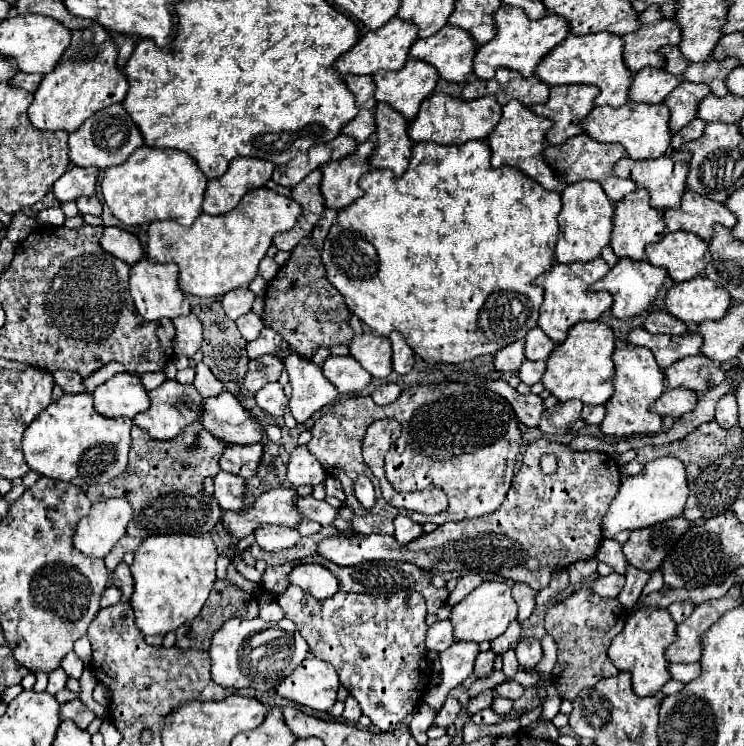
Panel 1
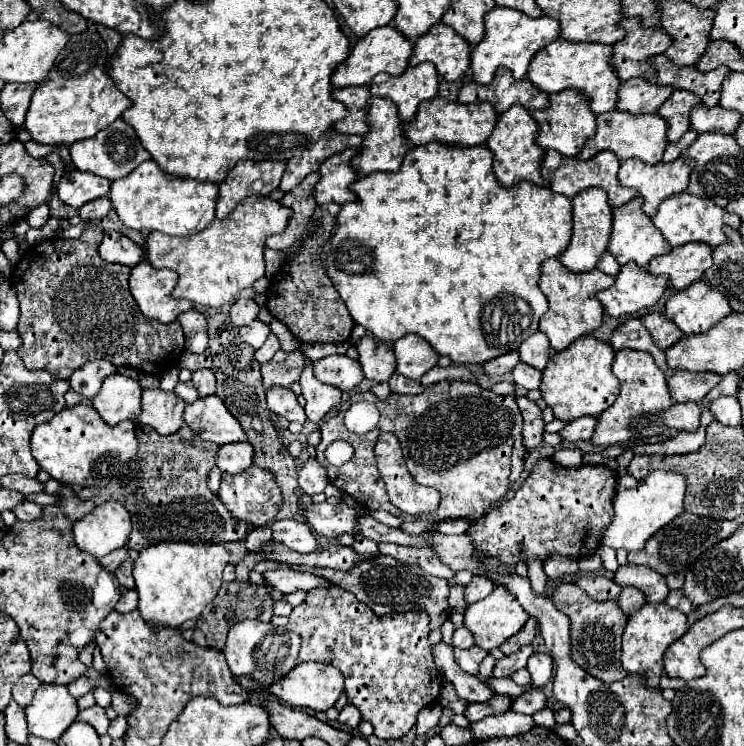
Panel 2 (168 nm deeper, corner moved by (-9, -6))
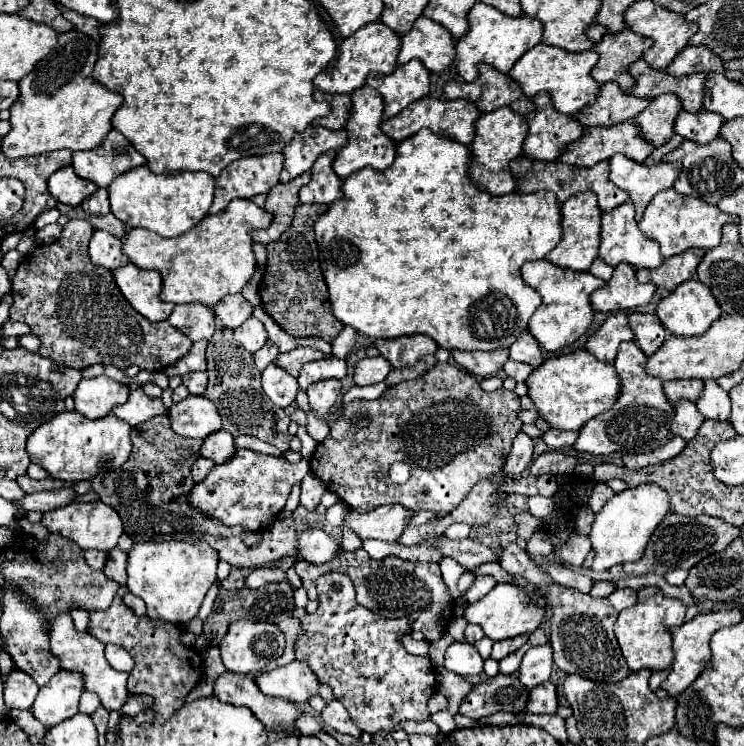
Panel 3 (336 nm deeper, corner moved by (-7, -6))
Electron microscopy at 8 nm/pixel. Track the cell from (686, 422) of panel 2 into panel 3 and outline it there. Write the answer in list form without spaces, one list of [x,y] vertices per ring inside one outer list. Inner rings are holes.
[[[679,400],[675,406],[675,418],[673,418],[671,430],[673,430],[673,434],[677,434],[689,442],[697,434],[703,420],[705,418],[701,416],[701,412],[697,410],[697,406],[693,402]]]

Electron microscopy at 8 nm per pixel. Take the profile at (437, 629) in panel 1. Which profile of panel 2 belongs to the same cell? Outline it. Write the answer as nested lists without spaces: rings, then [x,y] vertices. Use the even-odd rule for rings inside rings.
[[[465,626],[455,630],[455,634],[453,634],[453,646],[455,648],[471,648],[473,644],[475,644],[475,640],[473,640],[471,630],[467,630]]]

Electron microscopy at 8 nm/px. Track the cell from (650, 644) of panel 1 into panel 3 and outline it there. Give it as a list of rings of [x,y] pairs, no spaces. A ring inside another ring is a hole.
[[[643,588],[637,592],[637,606],[619,612],[615,622],[615,636],[629,670],[665,670],[673,662],[671,628],[685,624],[685,606],[679,600],[665,598],[657,588]]]

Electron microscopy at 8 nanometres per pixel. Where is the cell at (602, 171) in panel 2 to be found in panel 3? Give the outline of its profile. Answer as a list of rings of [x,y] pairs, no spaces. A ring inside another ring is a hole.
[[[519,156],[511,162],[511,170],[515,174],[515,178],[521,180],[519,190],[521,192],[539,192],[539,190],[551,190],[557,194],[557,202],[563,204],[567,198],[585,192],[585,190],[593,190],[599,198],[599,206],[603,212],[609,212],[617,206],[621,206],[623,202],[629,200],[629,194],[617,186],[613,186],[613,182],[609,180],[609,162],[603,160],[599,164],[595,164],[593,168],[577,168],[577,166],[569,166],[563,164],[559,160],[555,162],[541,162],[541,160],[529,160],[527,156]]]

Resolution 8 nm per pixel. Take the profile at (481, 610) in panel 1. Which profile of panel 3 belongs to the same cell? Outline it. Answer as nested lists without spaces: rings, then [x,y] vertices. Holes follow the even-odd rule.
[[[497,584],[487,596],[469,604],[463,616],[467,622],[479,624],[487,638],[491,638],[493,642],[499,642],[505,638],[519,636],[523,632],[537,630],[545,616],[545,610],[537,610],[537,606],[533,606],[533,602],[521,590],[517,590],[513,584]]]

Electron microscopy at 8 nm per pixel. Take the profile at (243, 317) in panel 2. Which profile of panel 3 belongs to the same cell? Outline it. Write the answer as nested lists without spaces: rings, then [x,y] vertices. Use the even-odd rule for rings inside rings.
[[[225,296],[217,306],[215,306],[215,316],[219,316],[221,324],[225,328],[239,328],[249,316],[253,314],[253,306],[241,296]]]

